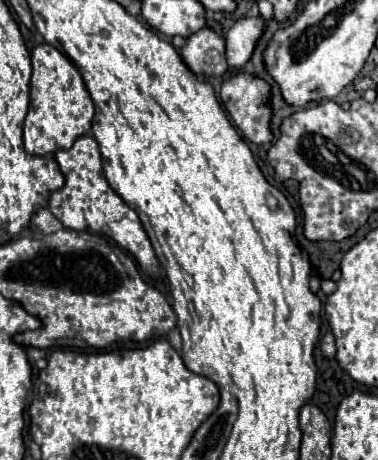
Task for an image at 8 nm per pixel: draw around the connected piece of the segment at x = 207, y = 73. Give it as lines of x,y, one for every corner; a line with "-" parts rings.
204,27
186,39
186,45
178,51
186,67
198,77
220,77
228,65
224,55
224,39
212,29

